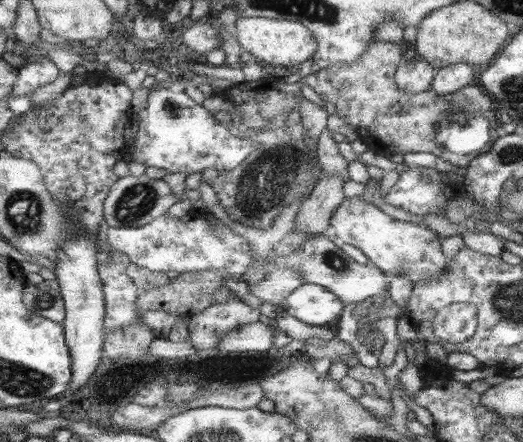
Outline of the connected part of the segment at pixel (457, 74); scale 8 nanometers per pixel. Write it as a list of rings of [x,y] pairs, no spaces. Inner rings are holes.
[[[455,63],[437,71],[432,89],[439,95],[457,93],[475,81],[477,67],[470,63]]]

